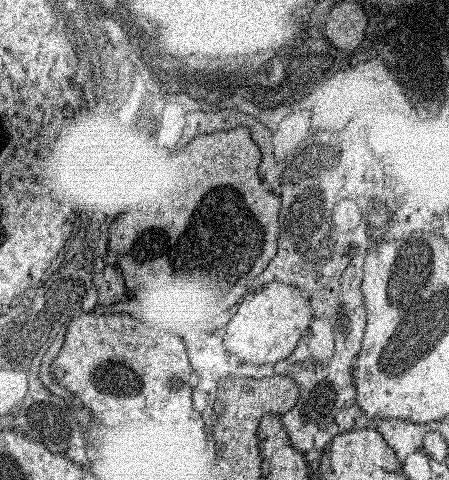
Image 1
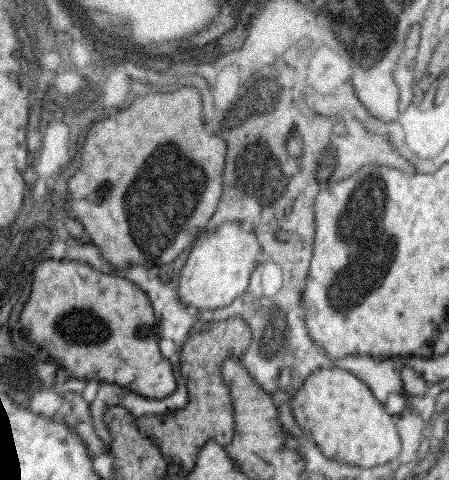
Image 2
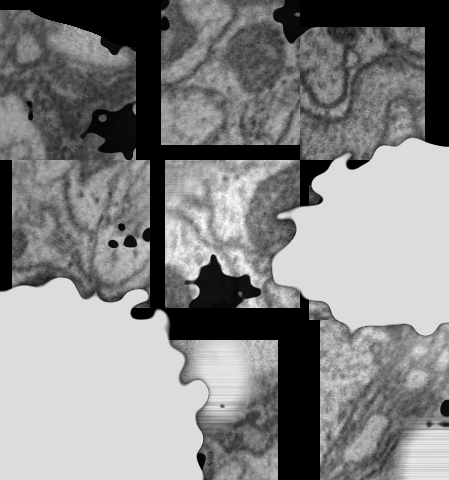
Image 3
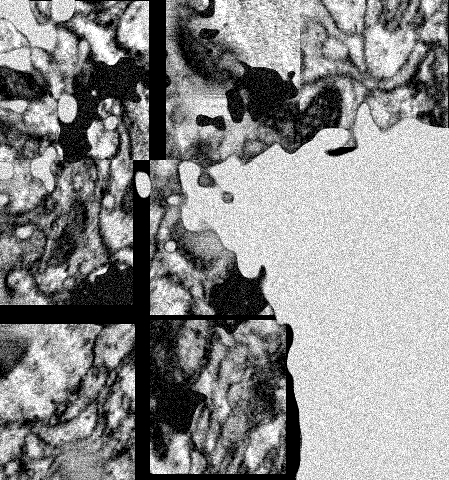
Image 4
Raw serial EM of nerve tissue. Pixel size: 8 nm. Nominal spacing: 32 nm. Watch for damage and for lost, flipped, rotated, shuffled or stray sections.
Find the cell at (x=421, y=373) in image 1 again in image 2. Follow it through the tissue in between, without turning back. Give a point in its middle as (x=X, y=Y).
(x=390, y=244)

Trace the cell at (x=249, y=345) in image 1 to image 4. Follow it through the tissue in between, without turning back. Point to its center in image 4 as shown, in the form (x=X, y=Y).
(x=21, y=172)

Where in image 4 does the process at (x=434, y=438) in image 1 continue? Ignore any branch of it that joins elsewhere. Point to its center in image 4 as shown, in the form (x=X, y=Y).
(x=35, y=447)

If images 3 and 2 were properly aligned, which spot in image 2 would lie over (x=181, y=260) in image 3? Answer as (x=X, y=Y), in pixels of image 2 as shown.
(x=86, y=297)

